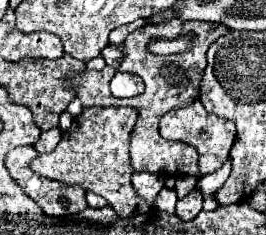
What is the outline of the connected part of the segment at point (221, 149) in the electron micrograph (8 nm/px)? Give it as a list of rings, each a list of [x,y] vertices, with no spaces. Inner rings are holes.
[[[195,101],[189,107],[173,109],[167,115],[163,115],[159,131],[161,131],[163,137],[169,137],[171,141],[183,141],[183,143],[189,143],[197,149],[197,153],[199,153],[199,173],[201,175],[217,171],[227,161],[231,145],[235,141],[235,123],[227,121],[227,119],[221,119],[213,113],[207,113],[205,107],[199,101]]]

